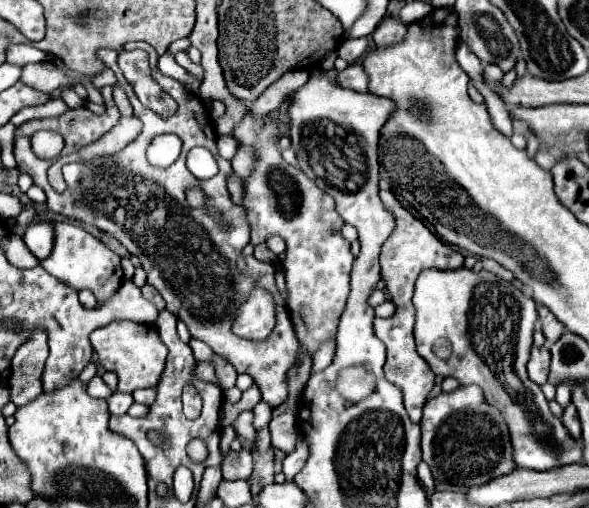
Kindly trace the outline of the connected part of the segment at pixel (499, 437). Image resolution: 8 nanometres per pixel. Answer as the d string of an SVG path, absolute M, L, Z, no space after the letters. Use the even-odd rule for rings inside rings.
M478 385L458 387L456 391L440 393L438 397L430 399L424 405L420 429L422 429L422 459L428 463L436 481L468 489L468 485L484 485L484 481L492 481L492 477L510 473L516 467L516 463L512 461L512 443L504 415L494 405L488 405L488 401L484 401L484 393L480 393Z

